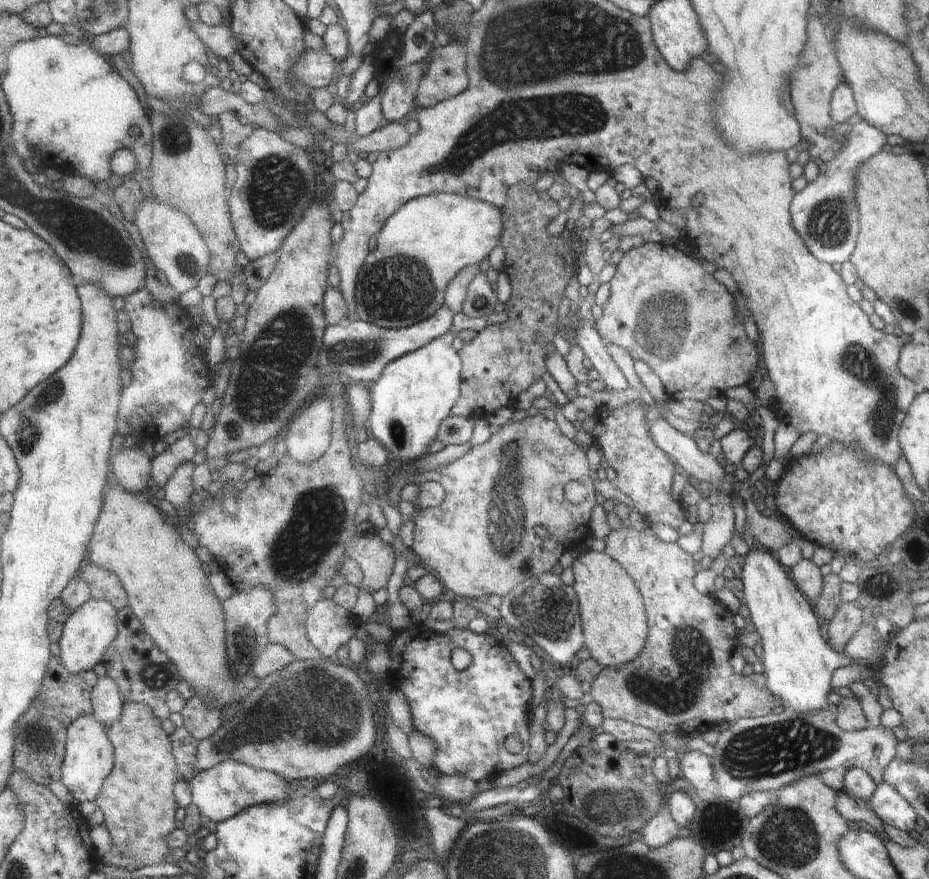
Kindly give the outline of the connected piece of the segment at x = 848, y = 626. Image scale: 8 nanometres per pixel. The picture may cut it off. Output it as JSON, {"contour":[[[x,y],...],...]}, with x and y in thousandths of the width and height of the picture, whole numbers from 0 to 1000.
{"contour":[[[906,685],[892,705],[892,711],[888,711],[887,724],[890,724],[893,736],[909,744],[910,733],[927,716],[928,711],[928,691],[921,685]]]}

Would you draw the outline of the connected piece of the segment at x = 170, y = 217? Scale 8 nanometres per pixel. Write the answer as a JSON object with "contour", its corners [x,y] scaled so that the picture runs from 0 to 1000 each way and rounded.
{"contour":[[[161,228],[149,234],[144,253],[153,268],[155,280],[159,282],[158,290],[165,296],[169,307],[178,312],[180,323],[194,333],[211,328],[213,319],[222,312],[224,300],[227,298],[216,263],[209,257],[208,251],[191,237]]]}

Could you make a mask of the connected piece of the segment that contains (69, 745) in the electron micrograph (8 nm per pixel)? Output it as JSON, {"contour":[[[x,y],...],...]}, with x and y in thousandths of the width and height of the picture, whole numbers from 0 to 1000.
{"contour":[[[101,812],[84,815],[72,828],[70,845],[70,861],[66,871],[67,892],[80,907],[82,915],[90,910],[99,912],[105,908],[108,895],[123,869],[123,852],[114,827]]]}

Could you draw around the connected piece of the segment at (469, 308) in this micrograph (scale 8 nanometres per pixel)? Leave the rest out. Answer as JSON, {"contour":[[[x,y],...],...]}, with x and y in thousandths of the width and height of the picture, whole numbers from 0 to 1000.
{"contour":[[[526,294],[519,295],[516,301],[517,311],[509,316],[509,321],[504,325],[503,336],[495,353],[504,362],[526,361],[532,356],[532,348],[536,344],[534,329],[522,313],[527,303]]]}

